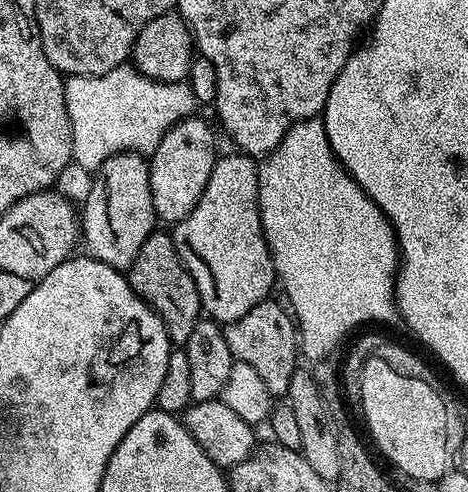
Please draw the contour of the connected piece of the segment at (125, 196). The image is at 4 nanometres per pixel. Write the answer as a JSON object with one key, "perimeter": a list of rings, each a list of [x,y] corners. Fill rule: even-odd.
{"perimeter":[[[133,151],[109,157],[94,172],[93,189],[89,189],[89,197],[81,203],[81,243],[87,246],[86,254],[90,258],[116,269],[130,267],[137,257],[137,249],[145,245],[157,227],[150,176],[148,160]]]}

